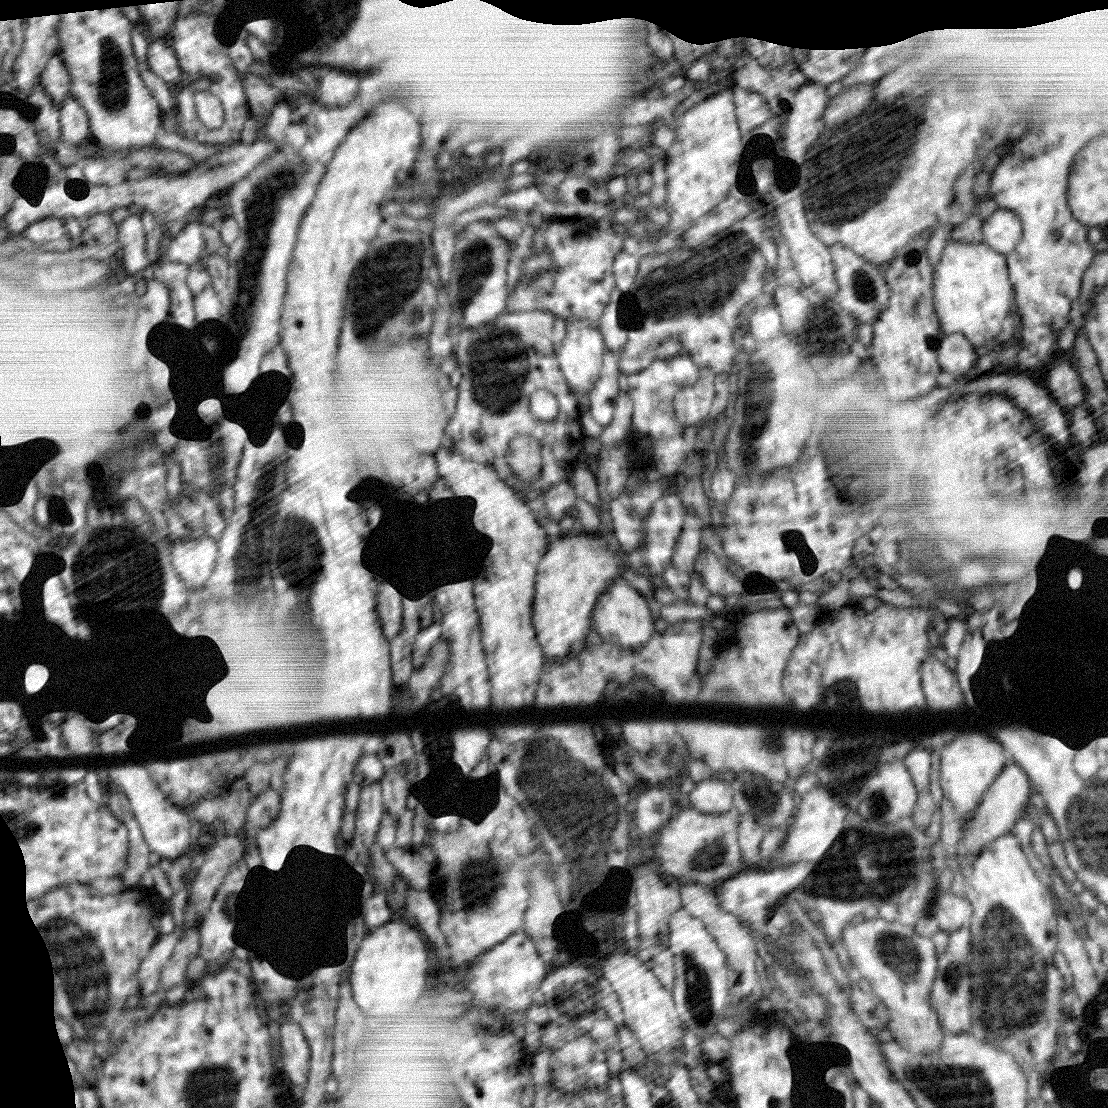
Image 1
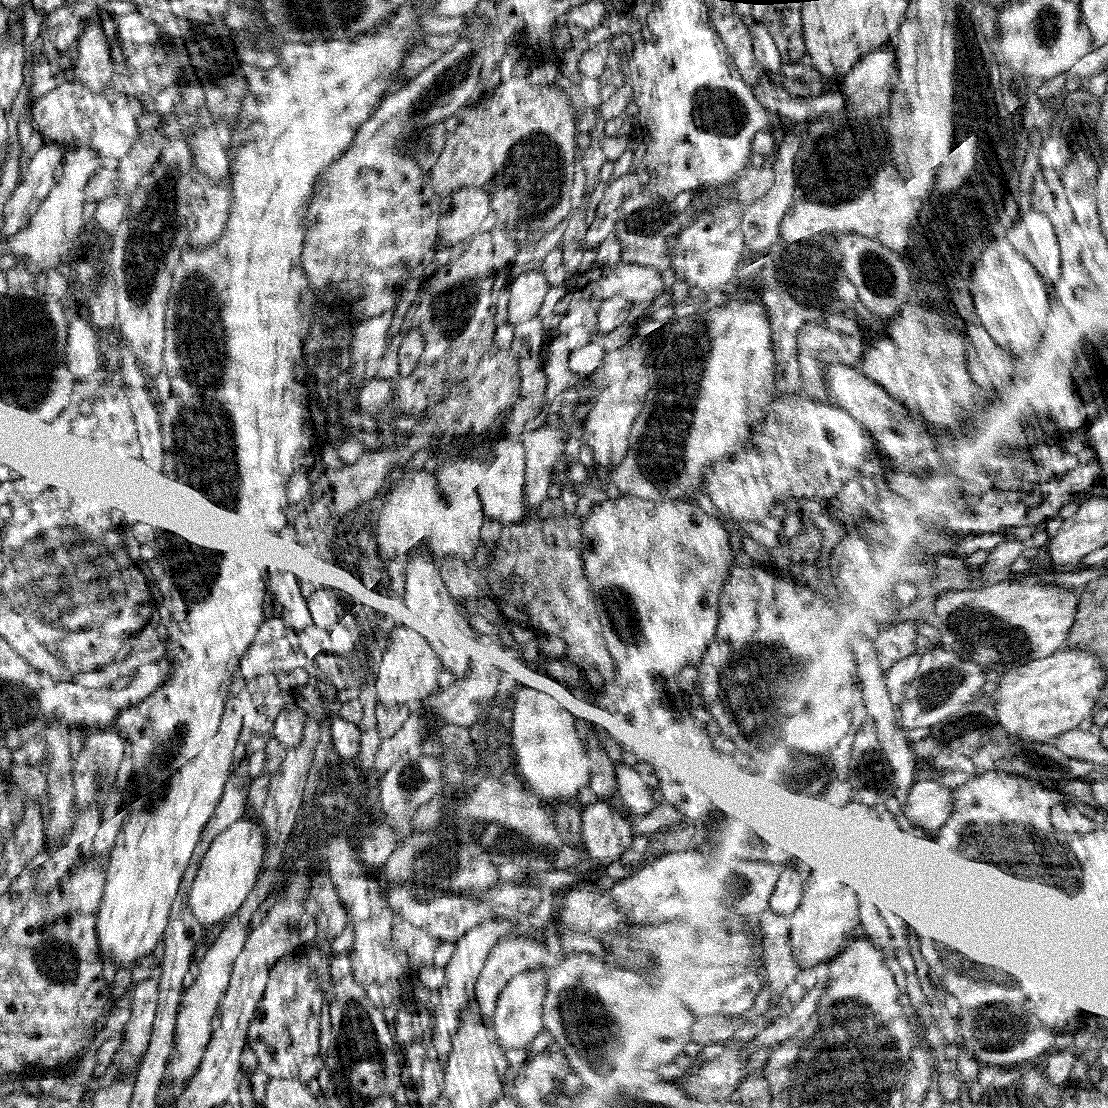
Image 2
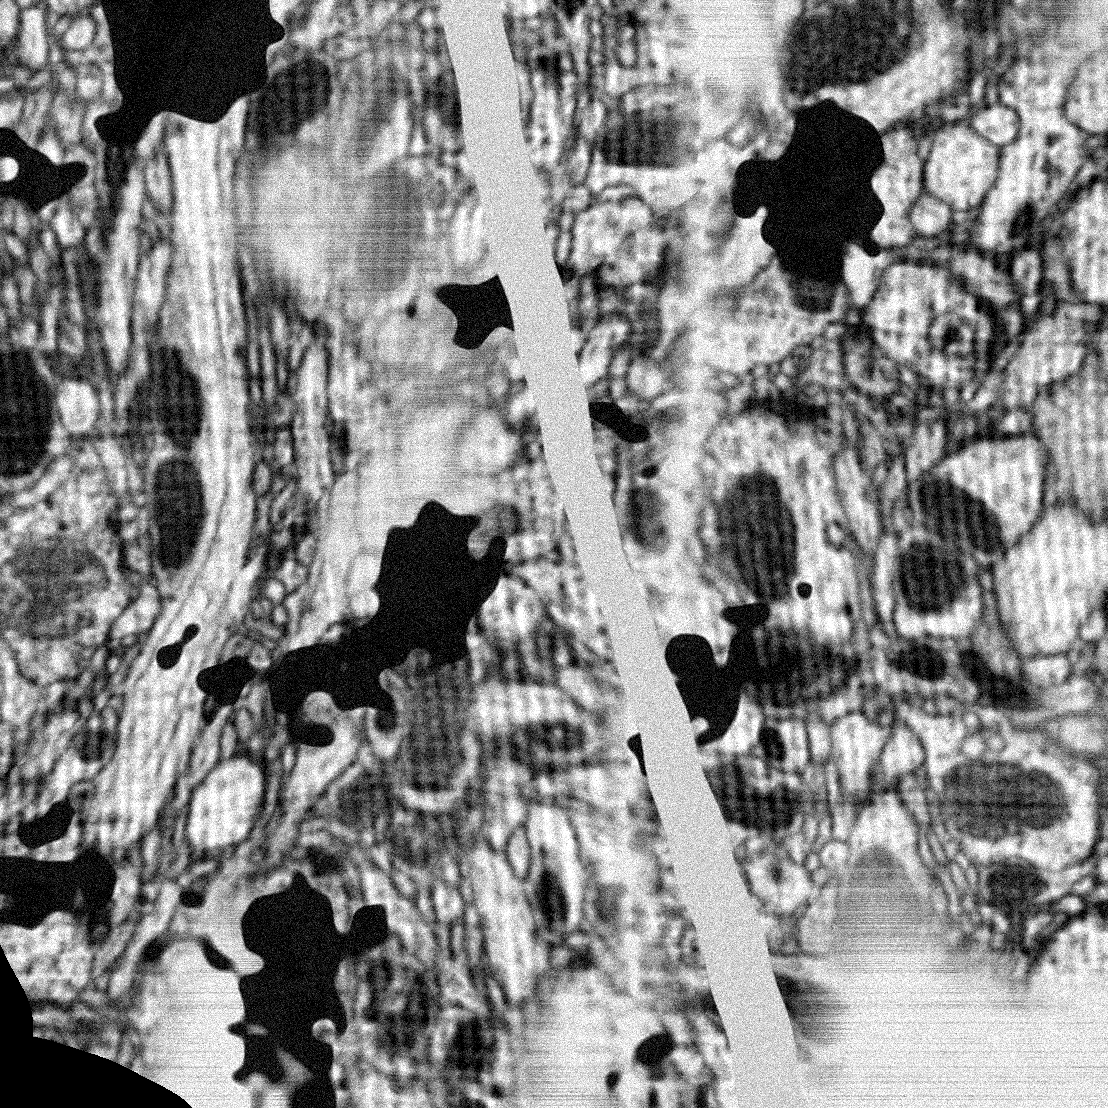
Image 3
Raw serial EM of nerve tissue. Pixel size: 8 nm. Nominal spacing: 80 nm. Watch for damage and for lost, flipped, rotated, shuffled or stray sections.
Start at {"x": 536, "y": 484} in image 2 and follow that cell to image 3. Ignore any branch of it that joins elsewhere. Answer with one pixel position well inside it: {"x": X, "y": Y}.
{"x": 612, "y": 330}

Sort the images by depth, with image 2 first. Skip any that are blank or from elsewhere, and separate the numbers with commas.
2, 3, 1

